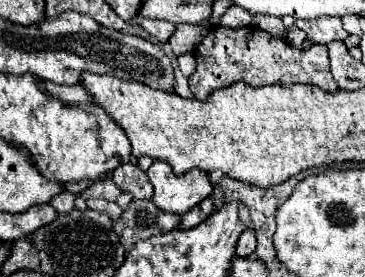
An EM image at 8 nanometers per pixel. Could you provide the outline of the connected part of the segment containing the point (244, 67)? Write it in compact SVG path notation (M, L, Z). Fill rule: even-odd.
M217 26L209 30L207 36L195 48L195 60L197 60L197 72L189 78L189 84L193 96L199 100L205 100L211 92L239 80L253 86L293 82L293 84L319 86L329 92L335 92L339 88L331 76L326 45L316 43L306 51L298 50L289 46L287 40L273 38L269 32L263 32L257 26L243 26L243 28ZM317 72L325 72L327 78L313 78L313 74Z

